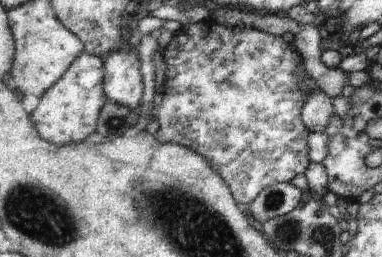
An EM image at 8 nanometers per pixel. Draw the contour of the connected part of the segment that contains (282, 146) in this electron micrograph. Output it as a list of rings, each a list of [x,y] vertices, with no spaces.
[[[209,19],[193,23],[178,30],[171,42],[166,46],[164,60],[167,64],[166,81],[168,89],[164,92],[162,105],[156,111],[160,126],[155,135],[158,136],[160,142],[164,144],[179,144],[186,148],[192,148],[195,152],[200,152],[202,156],[206,156],[207,160],[210,160],[218,168],[218,172],[222,172],[222,176],[226,176],[226,182],[233,189],[238,203],[242,202],[242,204],[252,203],[265,188],[276,183],[290,183],[290,178],[294,178],[296,174],[299,175],[306,172],[306,168],[310,164],[308,159],[308,134],[310,134],[310,131],[302,122],[301,112],[304,102],[308,102],[306,96],[308,96],[310,89],[301,77],[300,64],[302,58],[293,44],[286,42],[282,36],[250,27],[226,26]]]

